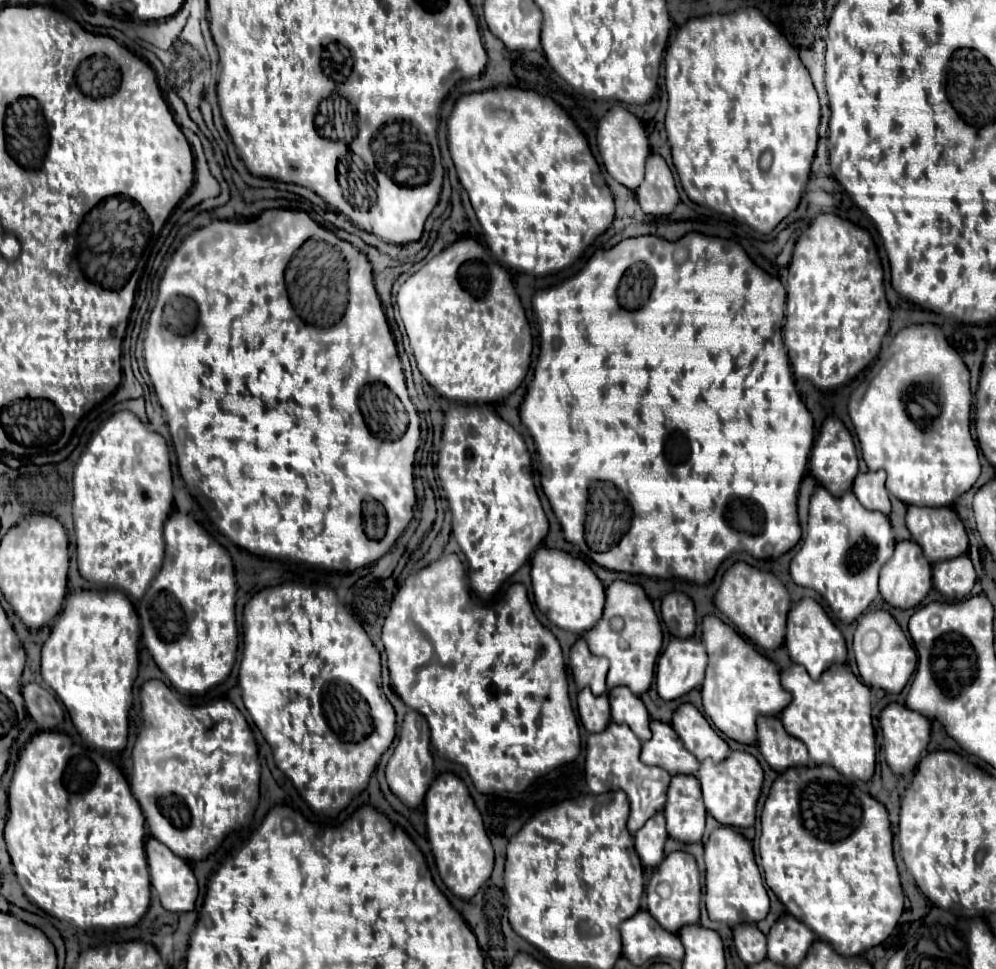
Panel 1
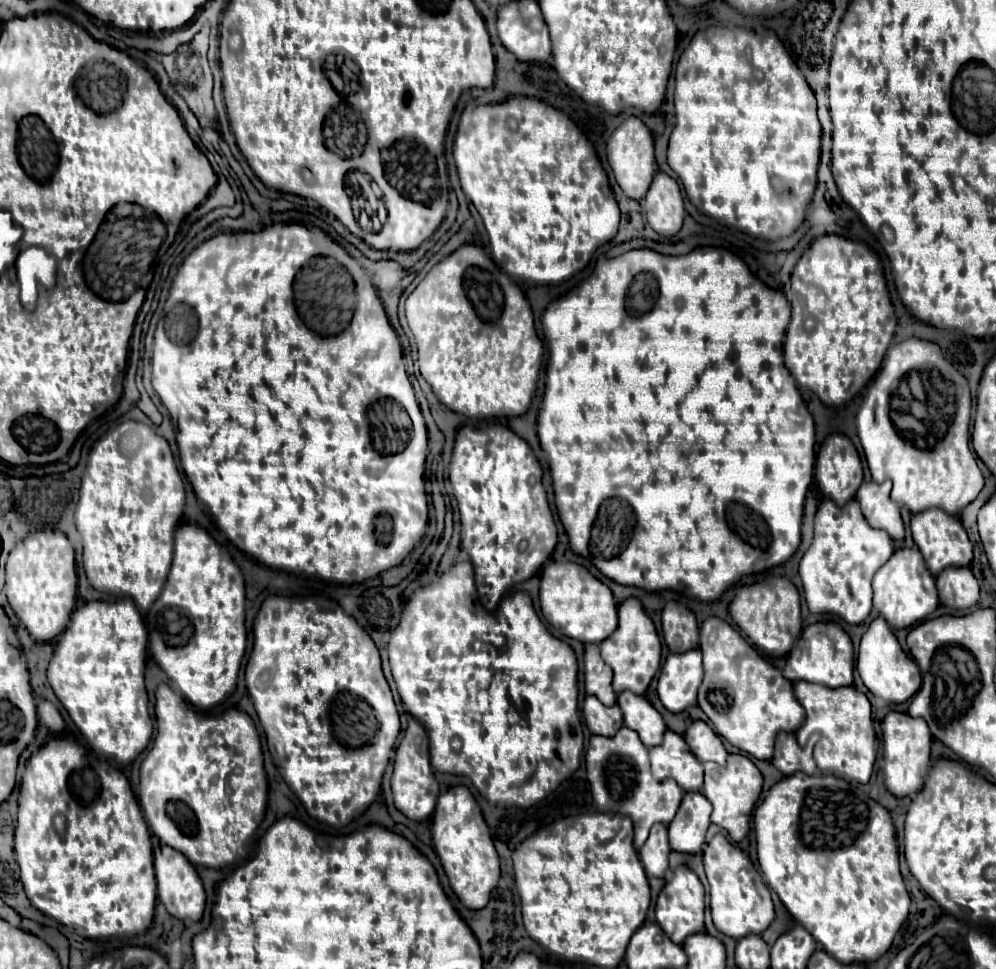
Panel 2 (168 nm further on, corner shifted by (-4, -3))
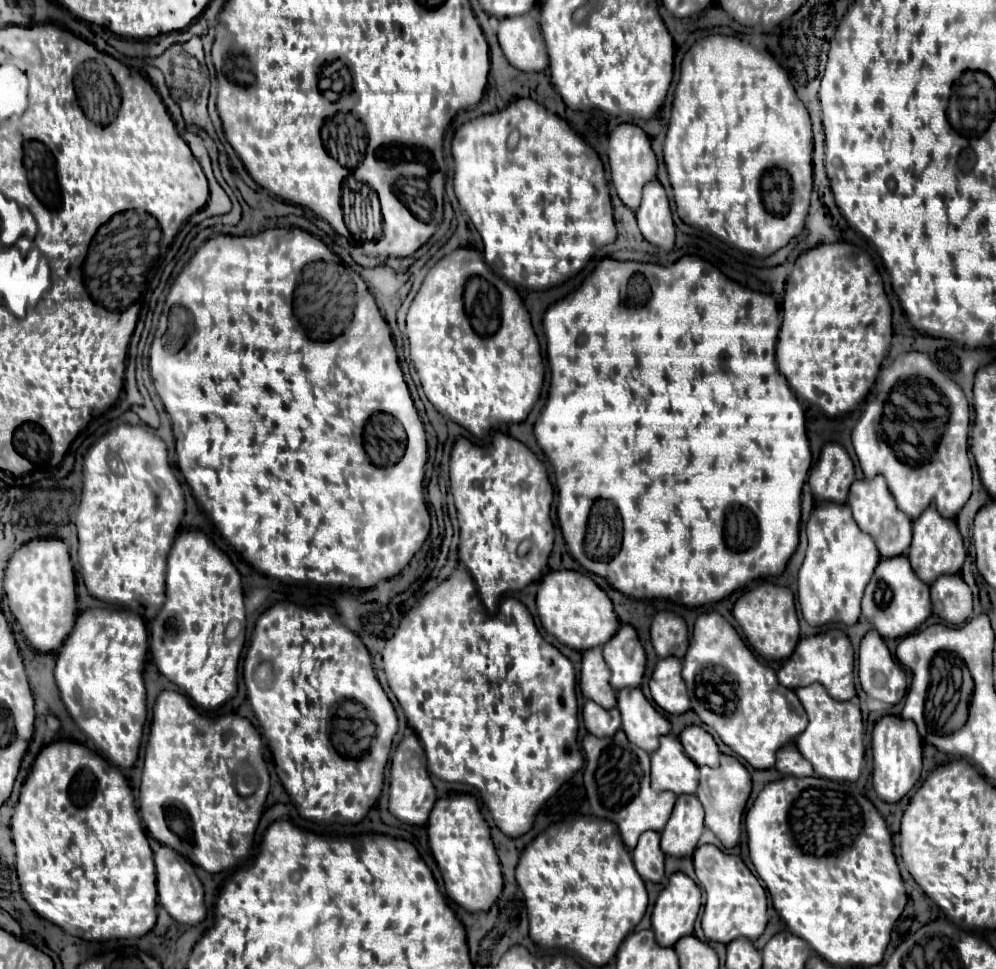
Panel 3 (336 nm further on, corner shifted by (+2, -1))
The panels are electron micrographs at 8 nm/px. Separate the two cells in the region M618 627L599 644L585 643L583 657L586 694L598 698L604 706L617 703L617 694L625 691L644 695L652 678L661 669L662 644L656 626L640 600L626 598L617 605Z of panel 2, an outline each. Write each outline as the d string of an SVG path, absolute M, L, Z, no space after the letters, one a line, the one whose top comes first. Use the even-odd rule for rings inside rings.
M626 598L617 605L618 627L611 636L599 642L601 658L613 670L613 689L621 694L625 691L644 695L652 678L661 669L662 644L656 626L642 607L640 600Z
M585 643L583 657L586 694L598 698L604 706L617 703L613 689L613 670L601 658L599 644Z

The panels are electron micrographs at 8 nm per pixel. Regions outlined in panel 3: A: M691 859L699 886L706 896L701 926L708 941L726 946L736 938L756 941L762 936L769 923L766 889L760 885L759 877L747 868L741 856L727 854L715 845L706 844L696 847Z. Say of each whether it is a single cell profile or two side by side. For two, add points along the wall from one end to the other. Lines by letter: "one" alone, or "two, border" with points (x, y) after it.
A: one

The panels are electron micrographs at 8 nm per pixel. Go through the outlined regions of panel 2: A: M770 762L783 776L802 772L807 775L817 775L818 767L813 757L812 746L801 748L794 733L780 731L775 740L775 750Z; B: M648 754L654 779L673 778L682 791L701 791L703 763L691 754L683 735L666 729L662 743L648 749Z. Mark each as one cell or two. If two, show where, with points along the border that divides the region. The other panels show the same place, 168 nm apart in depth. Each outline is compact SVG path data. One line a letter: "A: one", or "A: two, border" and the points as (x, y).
A: one
B: one

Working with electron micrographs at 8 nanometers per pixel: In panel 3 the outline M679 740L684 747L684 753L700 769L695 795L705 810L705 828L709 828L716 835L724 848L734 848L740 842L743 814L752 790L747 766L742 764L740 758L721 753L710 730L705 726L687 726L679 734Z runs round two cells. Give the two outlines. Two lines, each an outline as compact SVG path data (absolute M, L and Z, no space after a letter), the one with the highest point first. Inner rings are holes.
M687 726L679 734L679 740L684 747L684 753L698 767L709 766L709 768L715 768L719 765L721 752L710 730L705 726Z
M721 753L717 767L701 766L699 769L700 776L695 795L705 810L705 828L709 828L716 835L724 848L734 848L740 842L743 814L752 790L747 766L742 764L740 758Z

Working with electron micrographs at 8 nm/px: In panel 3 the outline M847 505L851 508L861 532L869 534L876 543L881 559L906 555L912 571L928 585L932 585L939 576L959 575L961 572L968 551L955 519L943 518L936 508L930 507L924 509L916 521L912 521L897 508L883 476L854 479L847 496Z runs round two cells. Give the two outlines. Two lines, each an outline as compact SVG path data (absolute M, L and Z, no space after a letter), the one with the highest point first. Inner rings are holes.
M877 475L874 478L863 480L854 479L847 496L847 505L851 508L854 520L861 532L869 534L876 543L881 559L903 556L907 553L913 535L913 521L897 508L883 476Z
M936 508L924 509L921 516L913 521L911 545L909 545L909 550L905 555L909 560L912 571L920 577L924 584L932 585L939 576L959 575L962 564L967 558L967 552L955 519L943 518Z

